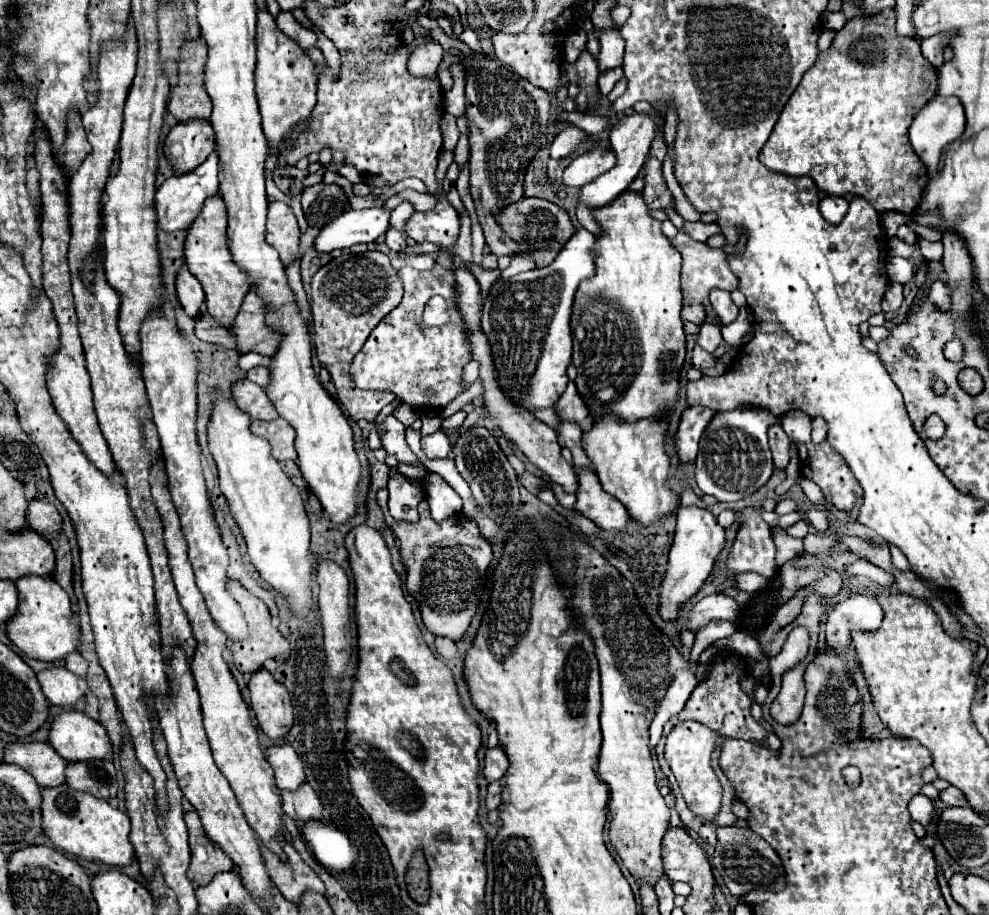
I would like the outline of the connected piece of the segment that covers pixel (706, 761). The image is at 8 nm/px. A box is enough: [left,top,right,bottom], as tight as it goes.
[665,721,723,823]

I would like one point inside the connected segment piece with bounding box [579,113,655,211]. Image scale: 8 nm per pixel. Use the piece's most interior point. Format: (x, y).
(630, 138)

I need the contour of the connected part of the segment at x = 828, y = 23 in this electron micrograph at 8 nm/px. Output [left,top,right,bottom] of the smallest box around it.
[823,11,845,29]

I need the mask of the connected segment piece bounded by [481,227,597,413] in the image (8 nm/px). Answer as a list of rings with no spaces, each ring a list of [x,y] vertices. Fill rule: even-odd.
[[[579,227],[575,235],[569,239],[569,243],[561,249],[557,259],[549,267],[531,269],[525,273],[519,273],[511,279],[497,279],[495,285],[489,289],[489,295],[485,297],[483,305],[483,319],[481,319],[481,331],[485,333],[491,353],[493,353],[493,365],[497,373],[497,383],[501,391],[513,401],[513,405],[527,409],[529,413],[545,407],[553,407],[567,385],[567,365],[571,363],[571,307],[573,297],[577,293],[577,287],[581,281],[587,281],[595,273],[595,241],[597,237],[589,233],[587,229]]]

